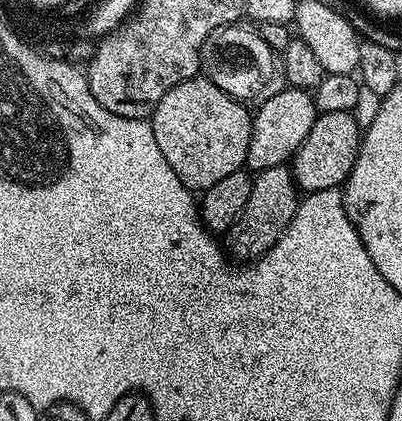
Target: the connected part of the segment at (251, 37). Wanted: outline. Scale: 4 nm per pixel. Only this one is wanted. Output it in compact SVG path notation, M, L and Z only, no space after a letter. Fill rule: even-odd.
M243 23L222 25L209 34L199 52L199 68L202 76L217 87L221 87L225 95L248 107L258 107L261 103L265 103L265 99L273 99L273 95L288 88L282 56L275 53L273 47L269 47L269 43L265 43L265 39L261 39L261 35L254 28L246 29Z

